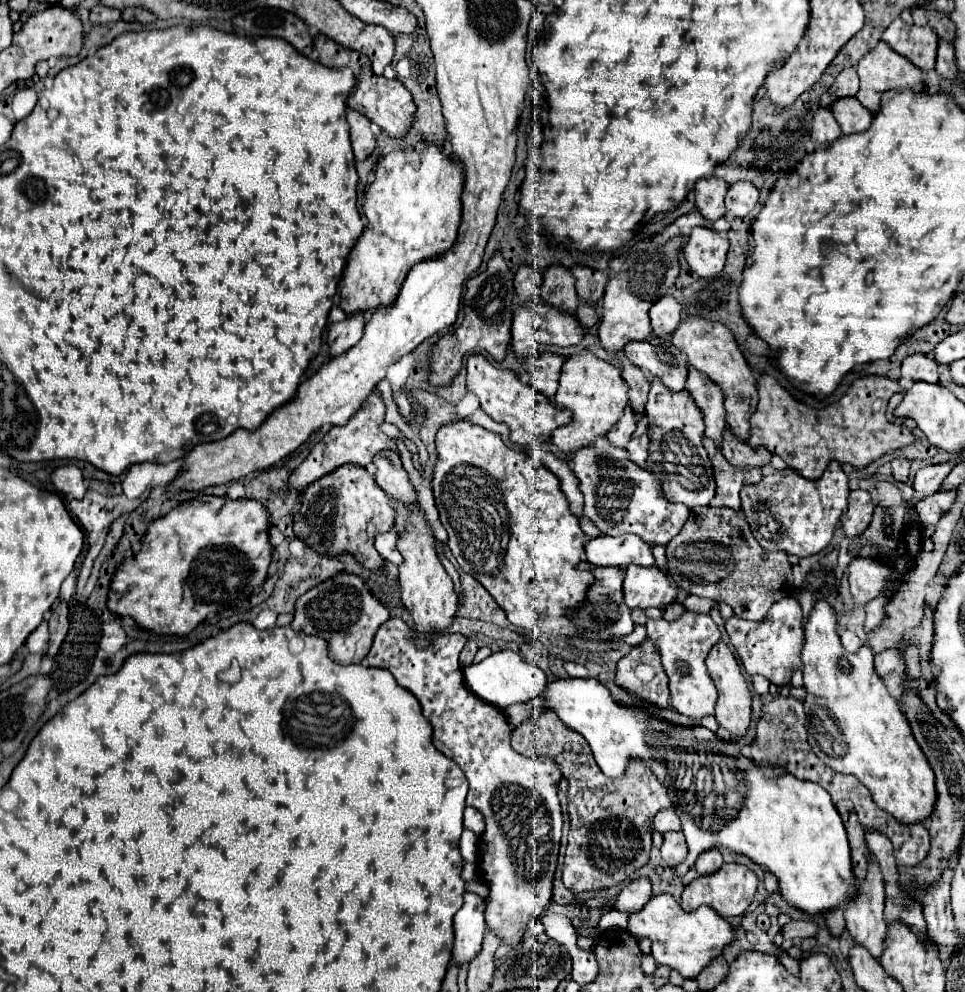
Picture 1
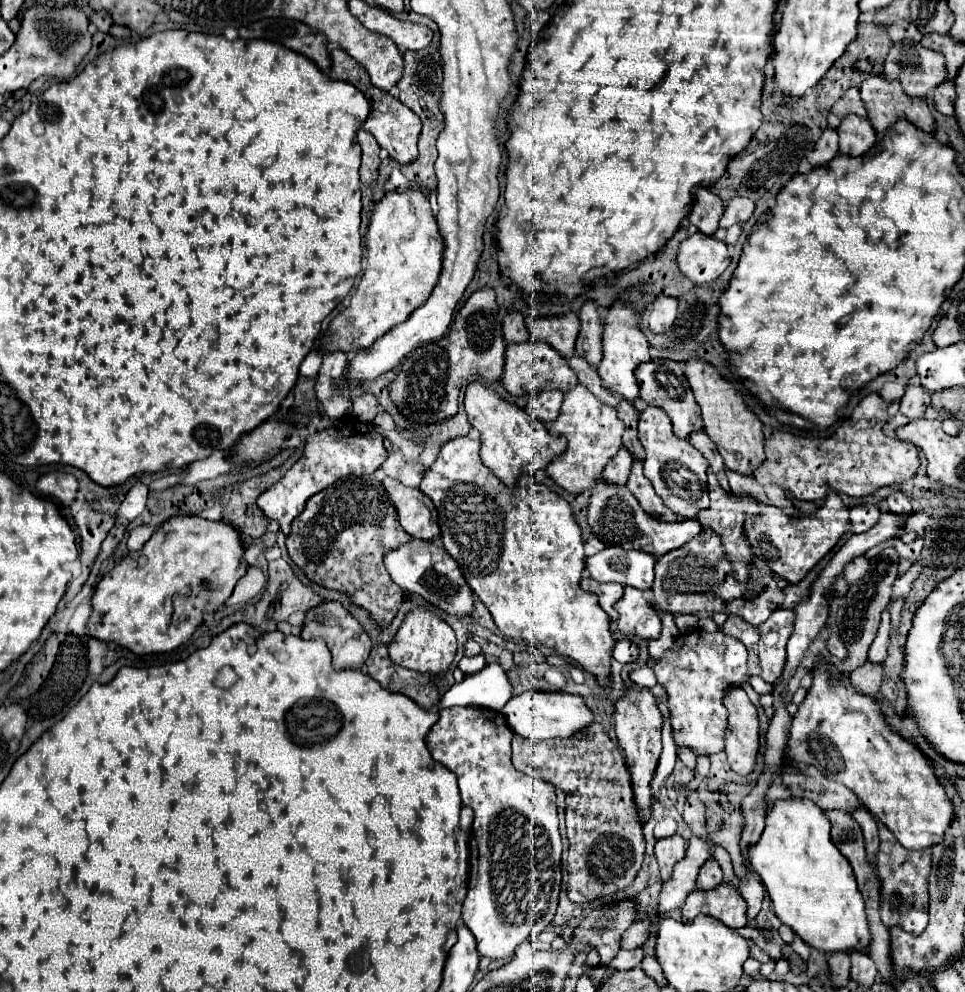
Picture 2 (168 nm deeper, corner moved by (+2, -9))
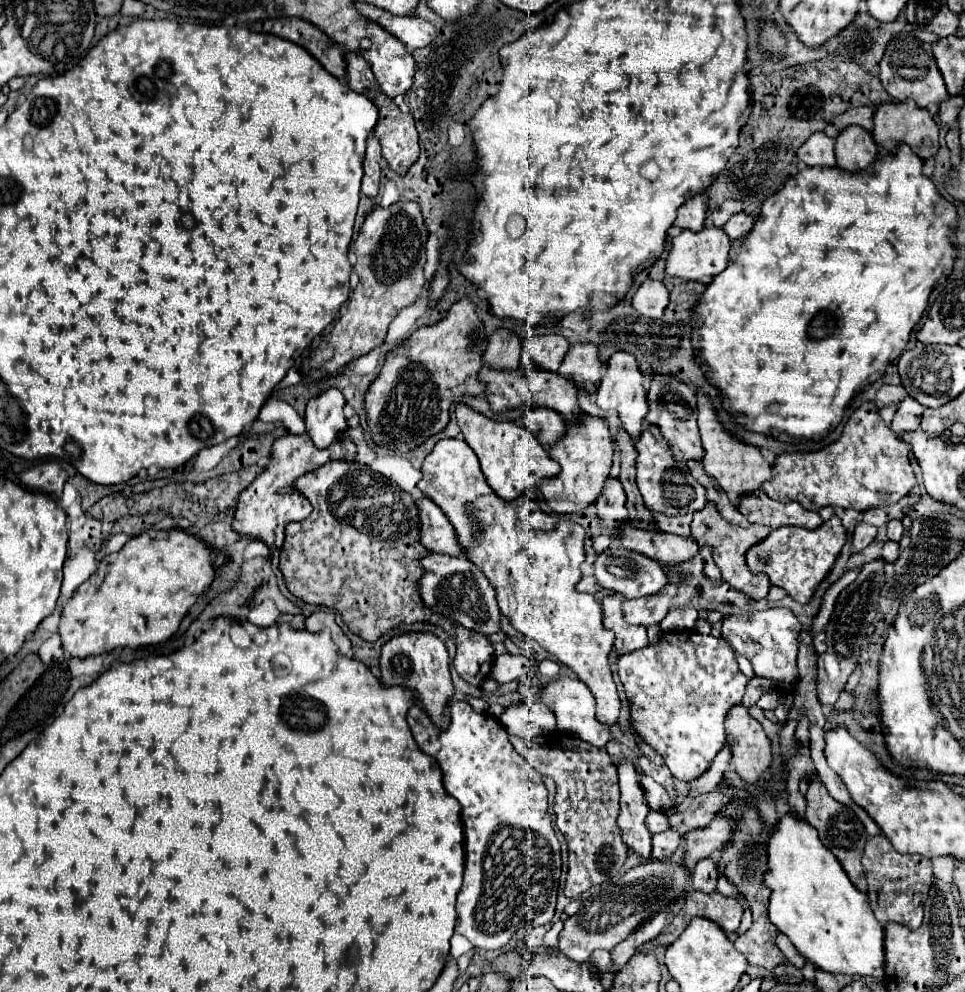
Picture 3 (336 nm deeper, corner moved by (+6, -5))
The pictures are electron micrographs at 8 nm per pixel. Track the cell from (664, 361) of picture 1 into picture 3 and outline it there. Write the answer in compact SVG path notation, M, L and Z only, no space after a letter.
M653 374L649 392L647 392L647 400L649 400L649 414L645 418L647 418L647 422L653 422L661 428L661 434L667 440L673 456L681 462L687 462L691 458L701 460L703 446L701 446L699 430L697 430L697 408L695 408L693 386L685 384L683 380L679 380L673 374Z

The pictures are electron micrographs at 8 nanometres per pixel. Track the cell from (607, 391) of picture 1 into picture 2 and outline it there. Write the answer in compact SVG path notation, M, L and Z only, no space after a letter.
M577 384L573 390L565 392L565 402L561 406L559 418L549 424L551 436L565 436L567 438L567 450L561 458L551 462L551 466L545 470L547 476L555 482L557 488L569 492L569 494L581 494L585 490L591 490L599 480L607 466L607 462L617 456L621 446L621 434L623 426L617 418L617 410L601 404L585 386Z

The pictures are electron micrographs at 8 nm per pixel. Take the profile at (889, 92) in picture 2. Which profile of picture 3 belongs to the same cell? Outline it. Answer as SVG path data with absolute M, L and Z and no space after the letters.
M909 100L909 102L883 102L881 106L877 106L873 120L875 120L873 138L885 150L895 152L901 142L907 142L923 160L937 154L937 148L939 148L939 126L931 118L931 114L925 108L919 108L913 100Z

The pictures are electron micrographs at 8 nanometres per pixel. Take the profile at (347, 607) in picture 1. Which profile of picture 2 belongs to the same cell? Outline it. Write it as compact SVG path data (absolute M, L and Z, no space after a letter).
M323 602L317 608L311 608L307 612L305 624L303 624L303 634L305 640L309 638L323 638L333 654L333 666L337 670L343 668L363 668L365 660L369 658L371 652L371 640L359 626L359 622L339 604L339 602Z

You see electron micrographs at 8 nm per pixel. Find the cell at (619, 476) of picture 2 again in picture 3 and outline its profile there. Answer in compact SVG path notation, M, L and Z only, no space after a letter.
M609 476L605 480L605 492L601 492L601 498L597 498L595 506L601 518L601 524L607 528L607 532L615 530L613 524L629 518L627 508L625 508L625 492L619 478Z

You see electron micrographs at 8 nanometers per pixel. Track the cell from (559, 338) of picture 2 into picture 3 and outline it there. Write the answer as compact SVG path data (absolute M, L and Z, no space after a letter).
M547 334L547 336L535 336L529 346L523 350L523 368L545 368L555 372L559 364L563 362L563 356L567 354L569 340L565 336Z

